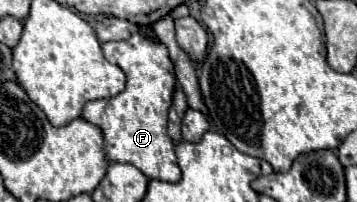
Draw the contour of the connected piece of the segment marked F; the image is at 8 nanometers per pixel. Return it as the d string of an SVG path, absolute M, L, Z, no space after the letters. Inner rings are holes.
M134 33L126 41L102 43L102 53L110 63L116 63L126 73L126 89L112 99L100 99L84 105L82 117L104 133L104 155L114 163L130 163L138 167L148 179L180 181L180 167L174 155L174 143L168 135L168 109L176 89L176 75L168 49L146 37Z

